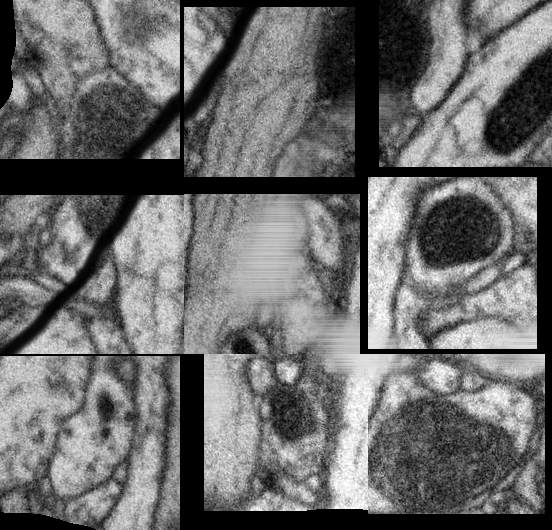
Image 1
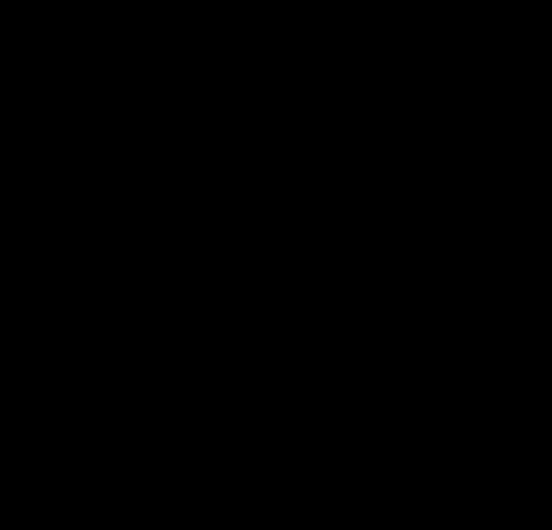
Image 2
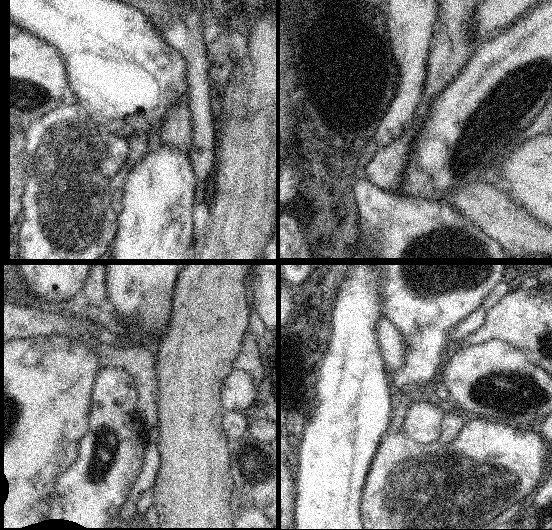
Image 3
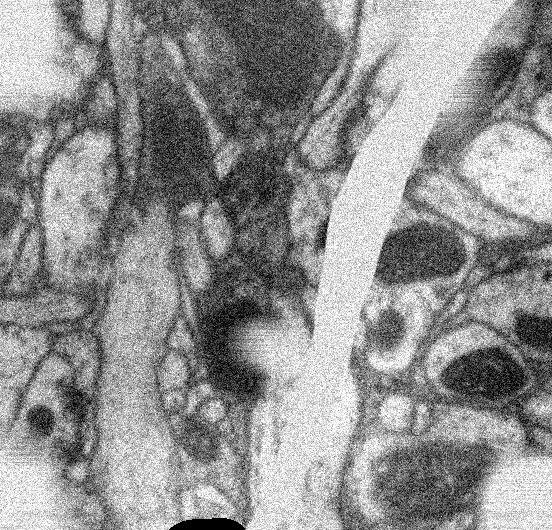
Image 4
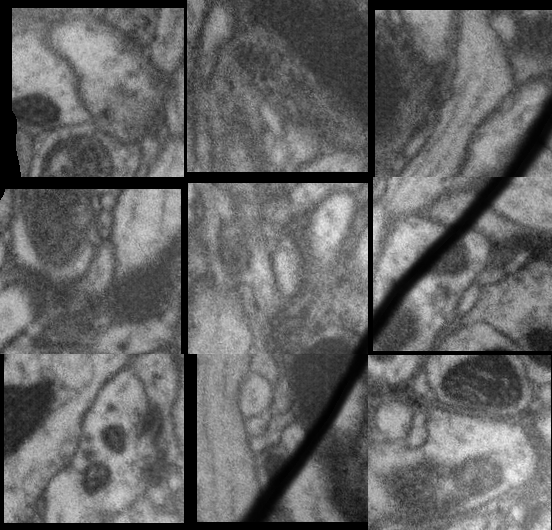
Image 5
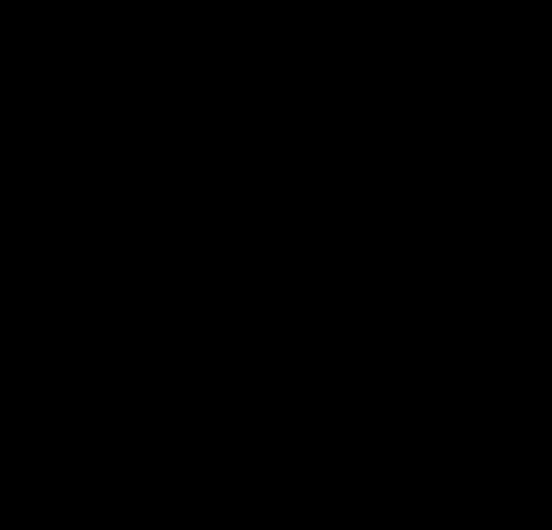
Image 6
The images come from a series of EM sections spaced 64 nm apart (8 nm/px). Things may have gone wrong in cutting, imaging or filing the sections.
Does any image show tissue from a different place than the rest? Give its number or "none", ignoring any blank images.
none

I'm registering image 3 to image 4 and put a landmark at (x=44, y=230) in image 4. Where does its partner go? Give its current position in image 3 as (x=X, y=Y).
(x=119, y=242)

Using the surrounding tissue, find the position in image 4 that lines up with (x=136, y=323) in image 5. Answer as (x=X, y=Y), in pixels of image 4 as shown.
(x=72, y=288)

